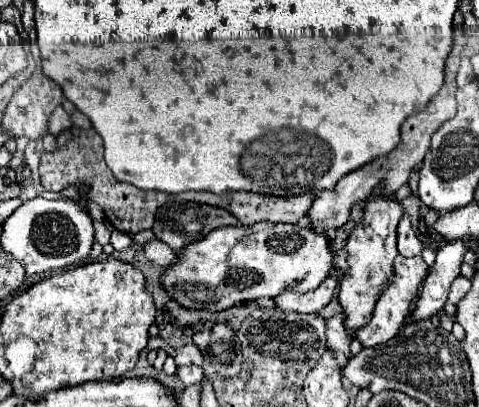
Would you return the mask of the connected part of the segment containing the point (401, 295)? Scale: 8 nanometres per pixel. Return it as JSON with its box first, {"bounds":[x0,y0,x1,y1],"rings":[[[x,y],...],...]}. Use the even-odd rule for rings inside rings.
{"bounds":[356,255,428,347],"rings":[[[420,255],[414,257],[396,257],[394,261],[394,279],[390,283],[390,287],[382,293],[382,297],[378,299],[378,305],[374,309],[374,317],[370,319],[370,323],[360,331],[356,333],[356,339],[364,345],[364,347],[376,347],[376,345],[382,345],[386,341],[390,341],[396,331],[400,329],[406,313],[408,313],[408,307],[416,295],[416,289],[418,289],[418,283],[420,279],[428,273],[428,267],[426,263],[422,261]]]}

